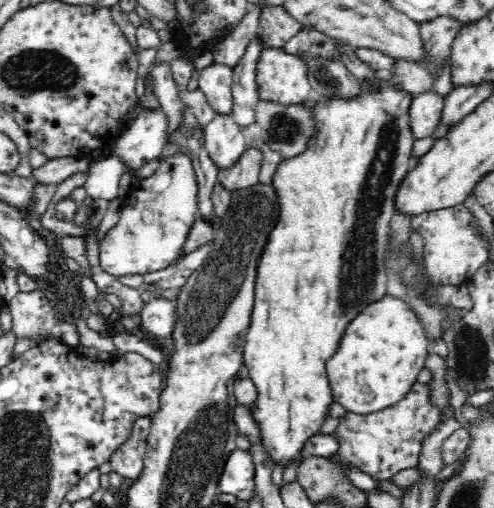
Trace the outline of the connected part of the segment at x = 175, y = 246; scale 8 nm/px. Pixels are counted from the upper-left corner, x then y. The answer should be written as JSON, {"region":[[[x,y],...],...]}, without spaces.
{"region":[[[183,152],[167,156],[154,174],[143,178],[139,177],[137,167],[129,166],[117,154],[110,154],[90,163],[83,186],[89,195],[91,182],[105,182],[105,178],[123,178],[125,174],[133,179],[133,186],[127,192],[129,204],[120,211],[119,222],[100,242],[100,266],[113,277],[131,274],[143,277],[170,268],[189,253],[186,252],[186,242],[193,223],[201,215],[199,202],[202,199],[202,186],[199,185],[190,156]]]}

